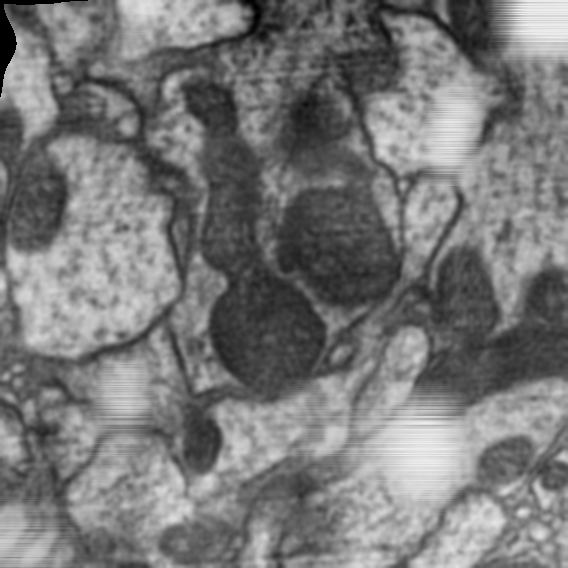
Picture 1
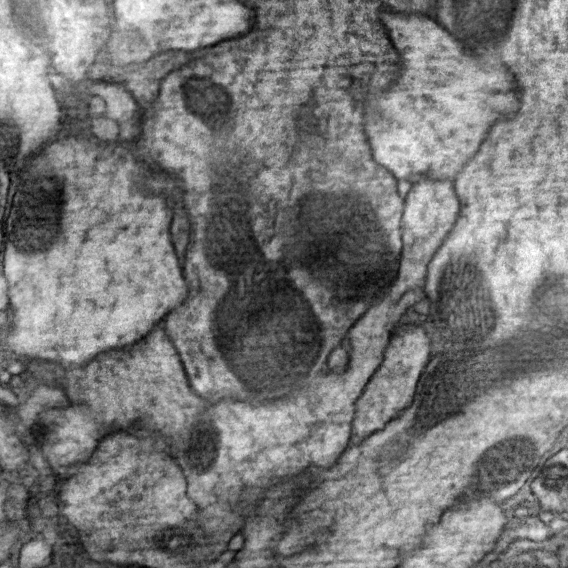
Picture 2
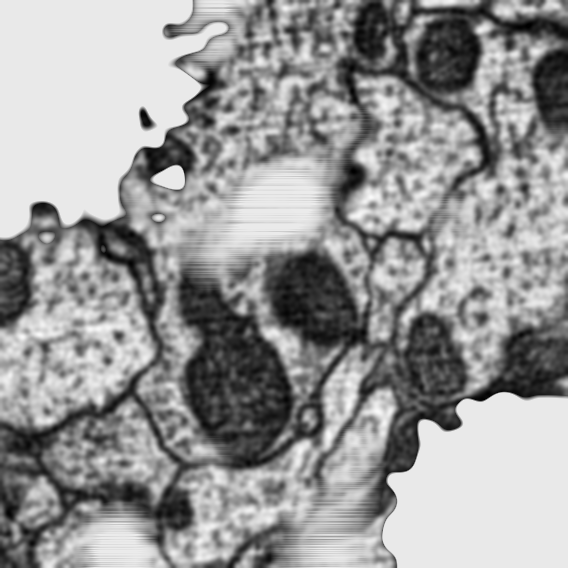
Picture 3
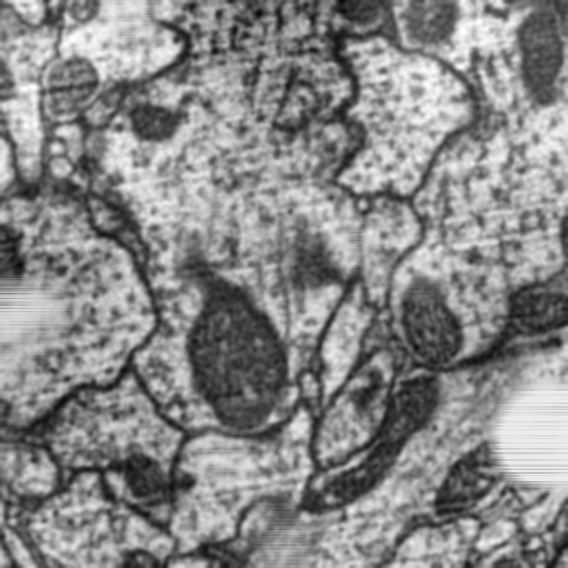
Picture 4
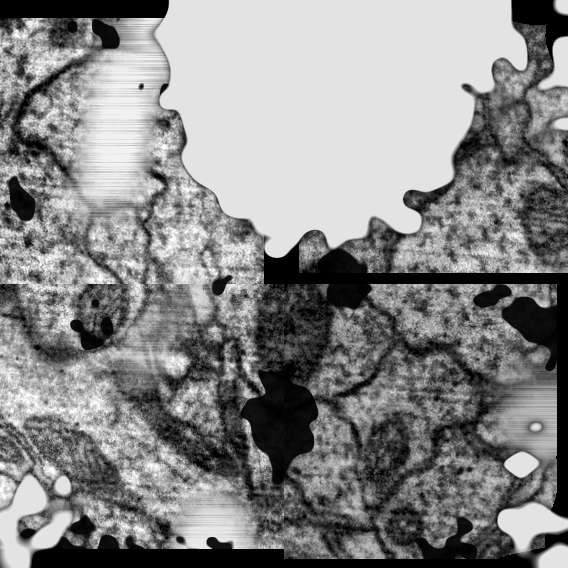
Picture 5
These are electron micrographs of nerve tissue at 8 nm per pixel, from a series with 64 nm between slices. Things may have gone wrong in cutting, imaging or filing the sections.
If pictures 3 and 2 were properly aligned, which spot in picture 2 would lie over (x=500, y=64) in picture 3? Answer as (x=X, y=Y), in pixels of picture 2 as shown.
(x=538, y=14)

